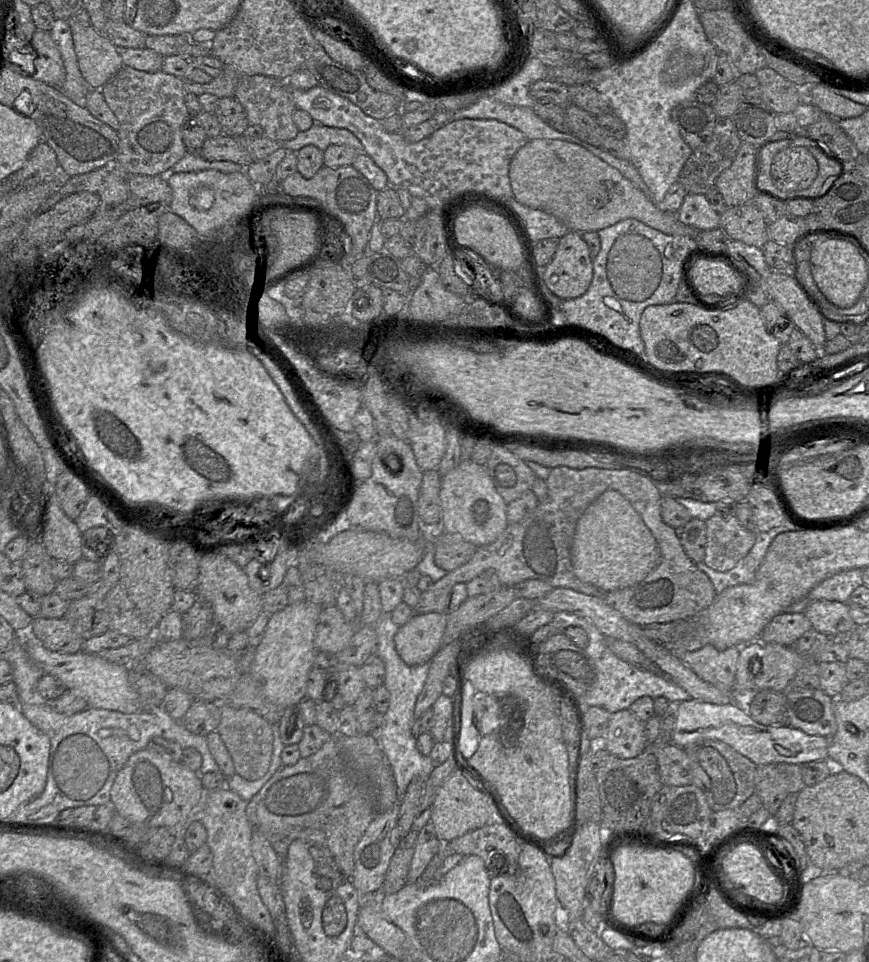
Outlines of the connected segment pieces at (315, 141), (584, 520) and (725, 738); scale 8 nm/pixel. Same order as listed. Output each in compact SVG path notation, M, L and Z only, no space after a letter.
M314 122L306 131L299 131L297 136L283 143L288 151L297 152L307 145L314 145L323 152L331 145L347 145L363 152L361 141L349 130L328 127Z
M606 490L577 522L570 550L573 571L582 582L609 592L634 585L660 560L658 544L630 502L616 490Z
M689 699L673 706L675 726L671 743L681 748L701 740L718 740L731 746L734 750L748 758L755 765L771 763L804 764L815 760L828 759L829 737L809 735L791 726L766 726L755 722L748 714L745 701L735 701L726 705L717 705L699 700Z

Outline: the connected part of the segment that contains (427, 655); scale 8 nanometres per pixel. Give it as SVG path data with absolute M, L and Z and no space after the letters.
M414 613L394 636L395 649L408 666L428 663L441 649L445 613Z

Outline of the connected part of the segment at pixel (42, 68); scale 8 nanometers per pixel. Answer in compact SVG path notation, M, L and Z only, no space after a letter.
M36 29L30 44L36 53L34 72L32 75L26 73L23 76L31 77L61 89L65 80L65 68L60 51L53 41L50 32Z

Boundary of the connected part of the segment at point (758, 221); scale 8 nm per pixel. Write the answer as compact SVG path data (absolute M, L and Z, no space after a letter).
M750 202L744 205L727 206L719 213L719 227L730 240L762 248L769 240L768 222Z

